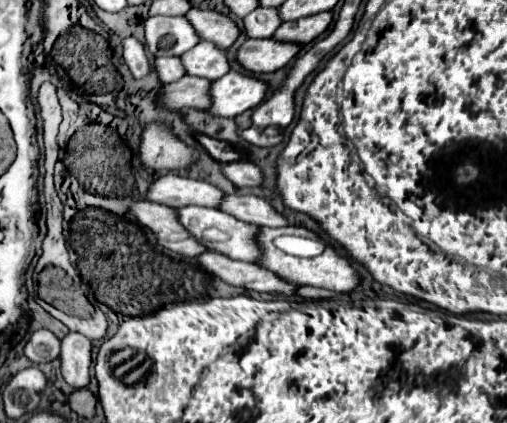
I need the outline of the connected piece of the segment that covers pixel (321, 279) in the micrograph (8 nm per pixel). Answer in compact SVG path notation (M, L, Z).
M259 226L257 228L257 236L255 236L255 244L259 248L259 260L255 262L257 266L273 272L275 276L283 278L289 284L297 284L297 286L317 286L317 288L327 288L333 292L349 292L359 284L359 274L351 268L351 262L345 256L339 256L331 246L327 246L319 256L313 258L297 258L291 254L285 254L283 250L279 250L273 244L273 238L281 232L277 232L281 228L267 228L267 226Z

